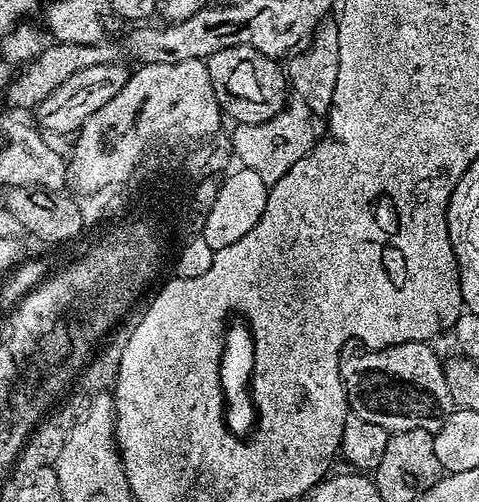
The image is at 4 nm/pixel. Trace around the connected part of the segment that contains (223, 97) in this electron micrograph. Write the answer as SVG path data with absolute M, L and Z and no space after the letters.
M238 45L217 51L212 57L206 58L205 64L209 71L209 79L213 83L213 91L220 110L226 116L228 113L233 120L240 121L243 127L260 125L273 119L277 114L283 112L289 101L289 78L284 66L276 58L261 55L259 51L248 45Z

